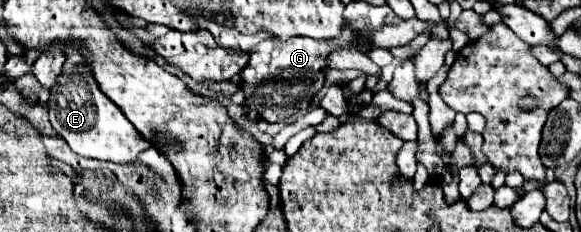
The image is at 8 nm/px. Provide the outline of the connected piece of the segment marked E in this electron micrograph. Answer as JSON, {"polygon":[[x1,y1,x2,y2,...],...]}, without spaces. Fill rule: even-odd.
{"polygon":[[66,48,66,62,62,64,62,74,56,78,56,84,50,90,50,124,52,128,68,142,72,152,86,158,110,160,118,164,136,162,138,152,146,150,152,142,146,140,134,124,98,90,90,62,80,48]]}

